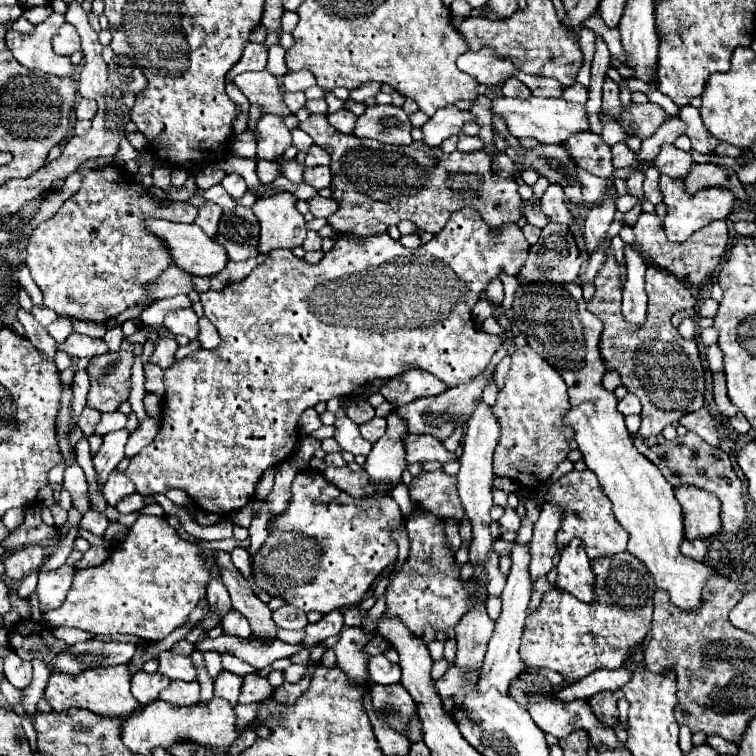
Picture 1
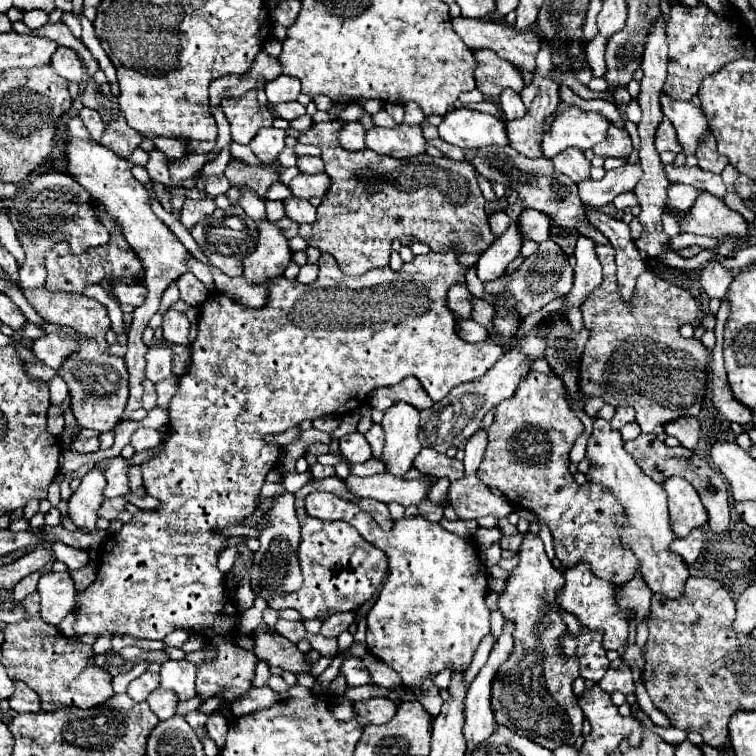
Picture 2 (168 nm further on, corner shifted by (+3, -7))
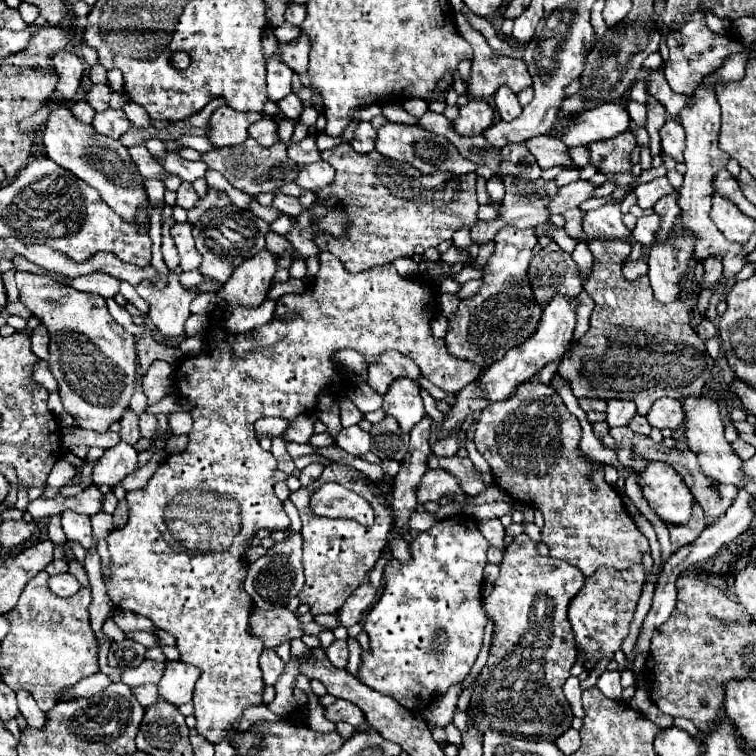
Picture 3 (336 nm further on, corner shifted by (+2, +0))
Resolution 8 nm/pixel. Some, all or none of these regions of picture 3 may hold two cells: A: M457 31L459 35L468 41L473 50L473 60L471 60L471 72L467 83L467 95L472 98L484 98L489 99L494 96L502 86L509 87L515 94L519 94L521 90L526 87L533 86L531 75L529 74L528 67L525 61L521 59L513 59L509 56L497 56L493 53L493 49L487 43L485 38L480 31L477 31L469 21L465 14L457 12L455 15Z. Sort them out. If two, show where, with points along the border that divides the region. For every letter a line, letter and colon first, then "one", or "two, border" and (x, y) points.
A: one

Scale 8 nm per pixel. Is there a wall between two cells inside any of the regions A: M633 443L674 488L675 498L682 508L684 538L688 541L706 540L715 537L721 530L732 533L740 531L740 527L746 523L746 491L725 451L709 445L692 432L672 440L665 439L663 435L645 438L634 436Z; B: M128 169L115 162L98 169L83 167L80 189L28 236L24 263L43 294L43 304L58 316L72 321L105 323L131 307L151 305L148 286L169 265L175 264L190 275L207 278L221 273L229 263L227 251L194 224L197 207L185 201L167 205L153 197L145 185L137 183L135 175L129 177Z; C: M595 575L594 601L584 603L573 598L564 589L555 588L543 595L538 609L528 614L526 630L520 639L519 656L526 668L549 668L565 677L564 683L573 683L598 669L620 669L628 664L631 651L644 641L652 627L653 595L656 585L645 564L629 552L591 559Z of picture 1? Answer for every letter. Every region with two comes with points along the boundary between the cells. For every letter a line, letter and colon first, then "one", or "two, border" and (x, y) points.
A: two, border (674, 488), (692, 485), (713, 493), (721, 505), (721, 527), (723, 529)
B: two, border (193, 224), (156, 218), (146, 222), (146, 228), (156, 234), (170, 252), (172, 263)
C: one

